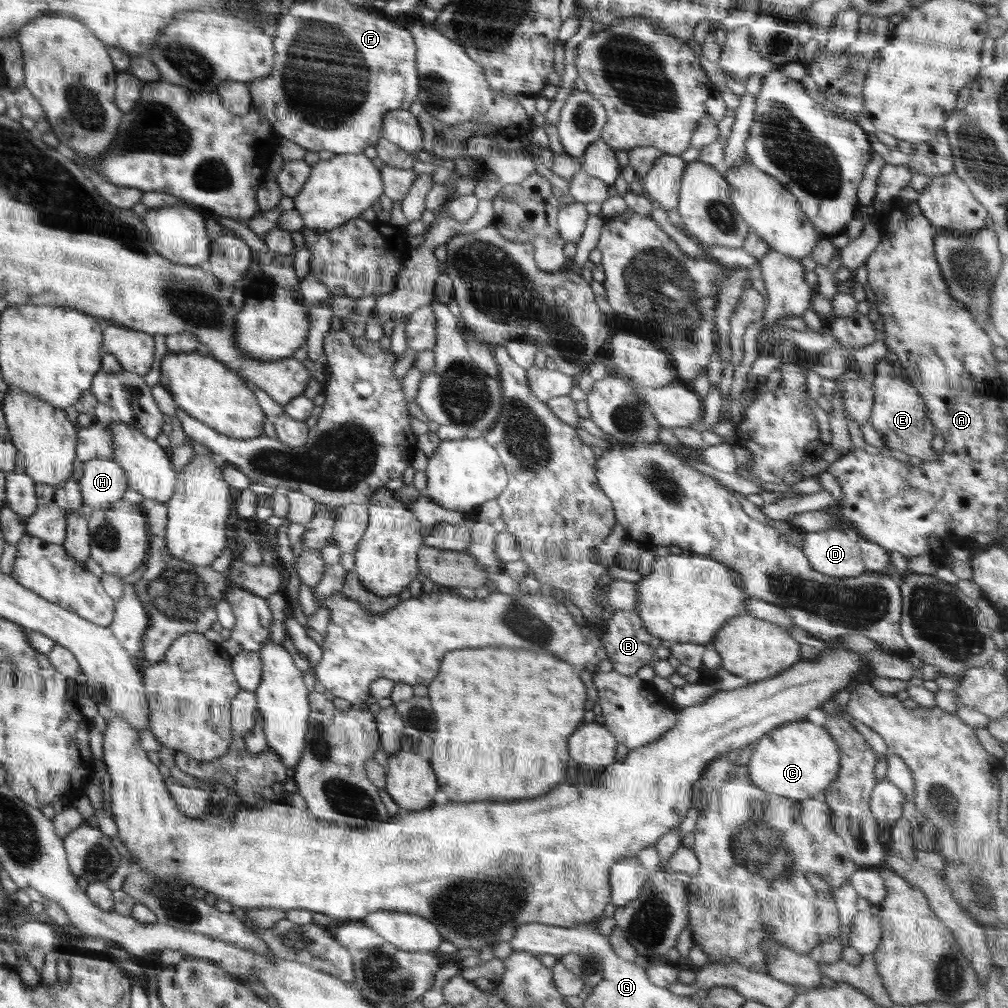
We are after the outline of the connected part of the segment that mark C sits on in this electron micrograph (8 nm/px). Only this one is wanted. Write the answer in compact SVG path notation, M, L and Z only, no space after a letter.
M807 718L783 724L758 739L746 764L748 778L767 793L788 799L821 797L840 770L840 751L836 741L822 726Z

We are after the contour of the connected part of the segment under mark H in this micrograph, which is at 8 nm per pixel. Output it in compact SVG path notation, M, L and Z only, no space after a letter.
M92 459L82 463L82 477L79 478L79 488L82 503L89 512L110 510L114 503L118 503L122 494L126 493L126 475L118 462L110 459Z

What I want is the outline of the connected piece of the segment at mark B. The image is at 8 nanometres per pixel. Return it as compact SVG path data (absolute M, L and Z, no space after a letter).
M615 610L606 625L606 632L602 632L601 640L614 671L623 675L636 675L640 668L656 658L654 650L661 645L661 640L650 636L644 630L640 615L637 615L636 611Z

